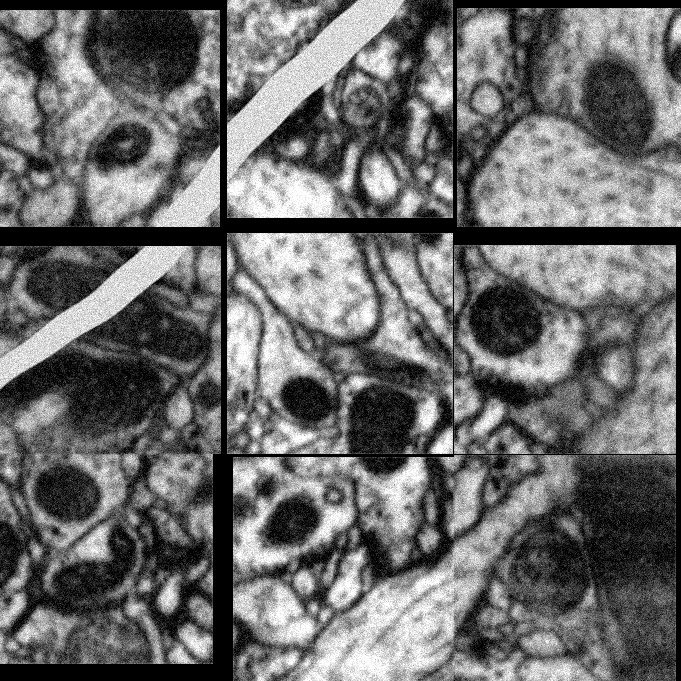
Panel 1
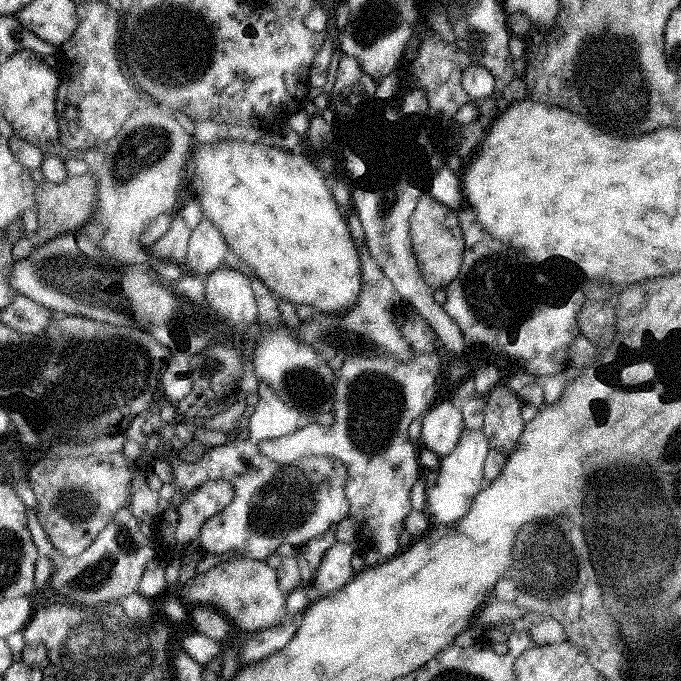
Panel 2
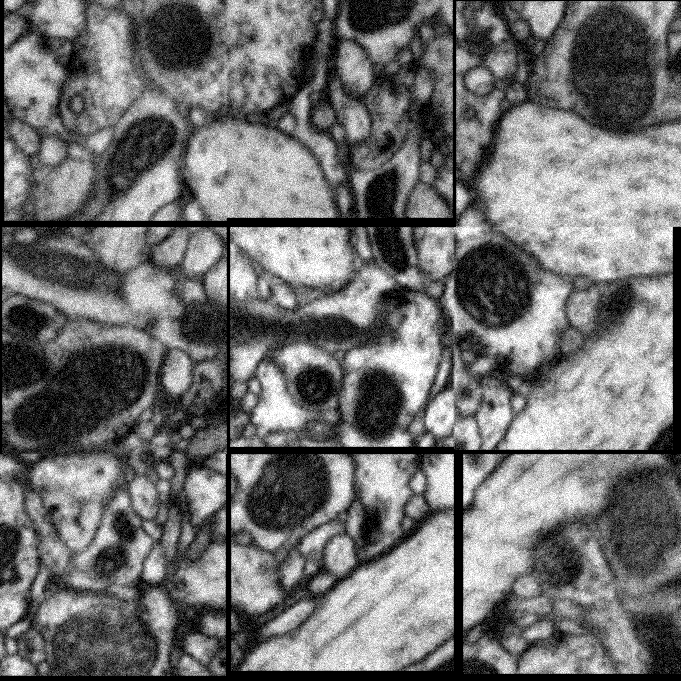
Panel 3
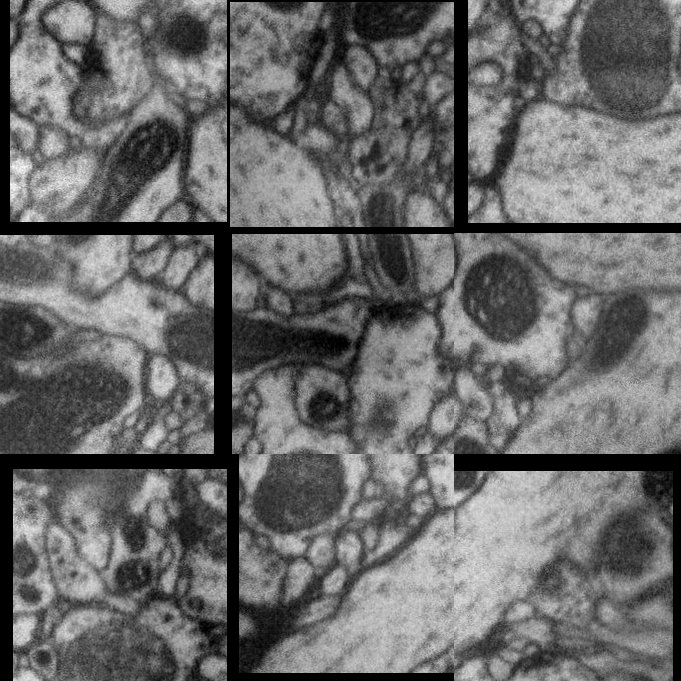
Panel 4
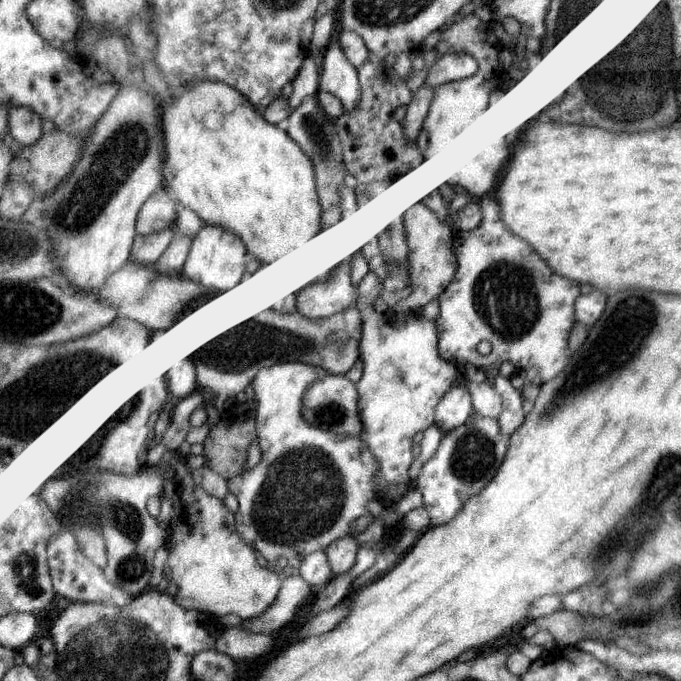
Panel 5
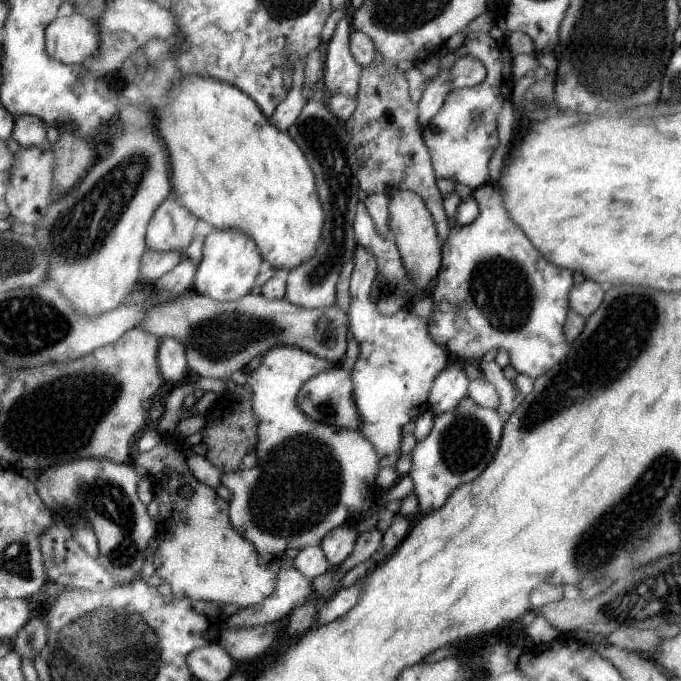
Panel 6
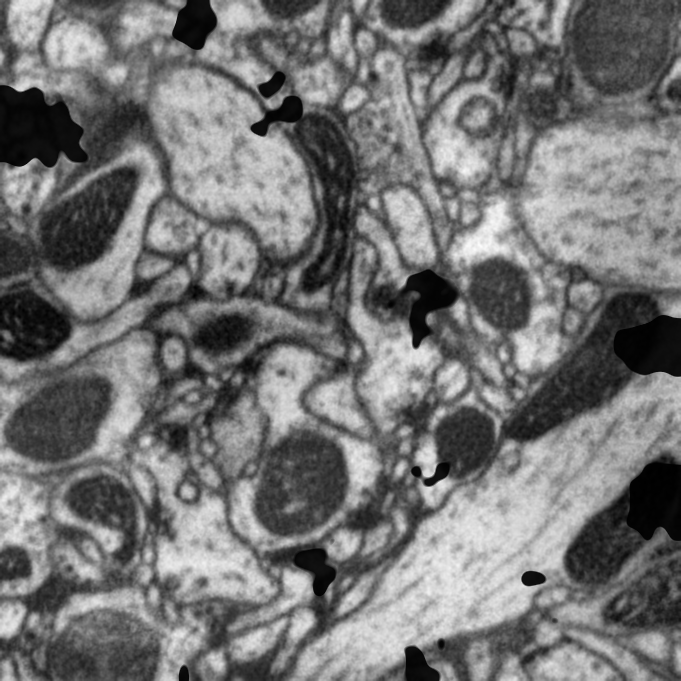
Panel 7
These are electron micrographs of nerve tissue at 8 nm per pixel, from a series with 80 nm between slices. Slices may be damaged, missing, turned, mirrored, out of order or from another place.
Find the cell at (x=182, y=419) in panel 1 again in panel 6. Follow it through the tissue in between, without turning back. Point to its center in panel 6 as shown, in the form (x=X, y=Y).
(x=174, y=363)

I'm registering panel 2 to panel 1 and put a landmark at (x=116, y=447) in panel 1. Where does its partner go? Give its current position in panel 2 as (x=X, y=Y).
(x=116, y=421)

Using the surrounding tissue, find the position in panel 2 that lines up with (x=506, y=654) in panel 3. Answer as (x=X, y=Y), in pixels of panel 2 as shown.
(x=497, y=662)

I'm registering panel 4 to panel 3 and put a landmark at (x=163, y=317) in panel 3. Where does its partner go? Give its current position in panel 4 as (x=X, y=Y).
(x=148, y=324)

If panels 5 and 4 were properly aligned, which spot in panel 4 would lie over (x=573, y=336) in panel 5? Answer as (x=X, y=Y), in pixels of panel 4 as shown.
(x=569, y=338)

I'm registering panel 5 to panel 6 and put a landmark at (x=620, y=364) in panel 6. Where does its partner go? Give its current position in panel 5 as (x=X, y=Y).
(x=622, y=366)

